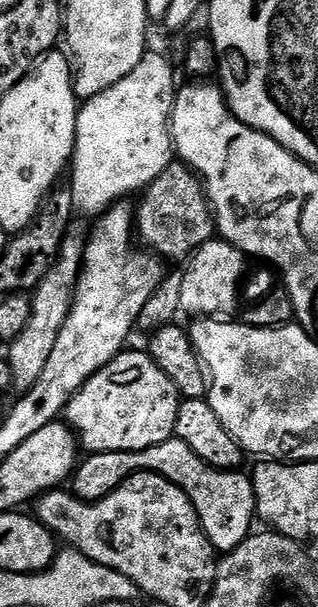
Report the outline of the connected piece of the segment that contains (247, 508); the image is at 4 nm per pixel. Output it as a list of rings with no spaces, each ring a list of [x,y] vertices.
[[[178,439],[142,449],[140,453],[92,453],[84,456],[70,478],[69,489],[80,502],[94,503],[118,489],[126,477],[141,472],[160,473],[181,487],[185,495],[189,495],[205,535],[220,554],[232,553],[243,540],[251,536],[251,524],[257,521],[254,480],[248,474],[246,477],[243,471],[214,469]]]

